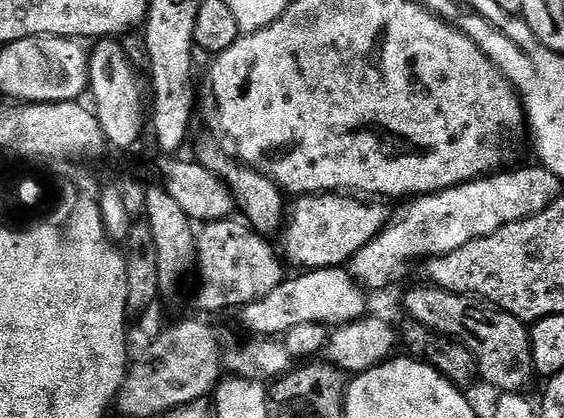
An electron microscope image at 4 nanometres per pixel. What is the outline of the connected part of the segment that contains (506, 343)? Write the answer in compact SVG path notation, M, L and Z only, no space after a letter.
M431 284L423 285L405 292L404 310L408 313L407 317L430 331L460 341L476 357L479 377L497 386L497 391L523 391L523 386L534 378L529 327L505 310L498 310L475 296L451 294Z

